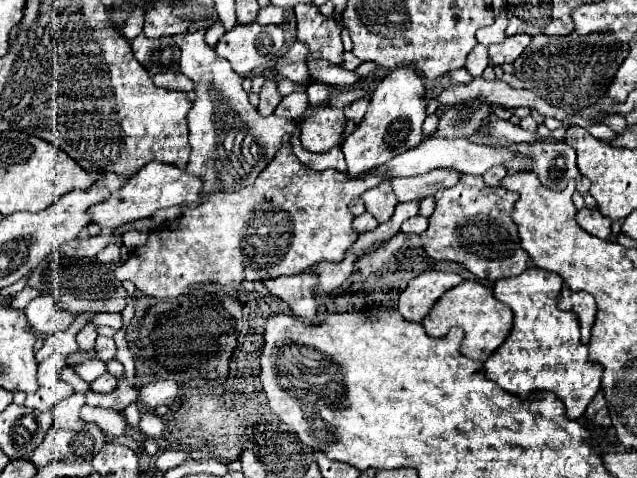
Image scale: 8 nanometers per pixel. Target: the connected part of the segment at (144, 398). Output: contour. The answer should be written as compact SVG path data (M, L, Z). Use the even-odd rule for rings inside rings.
M158 380L138 388L138 398L144 406L156 408L160 404L172 404L180 396L180 390L174 380Z

